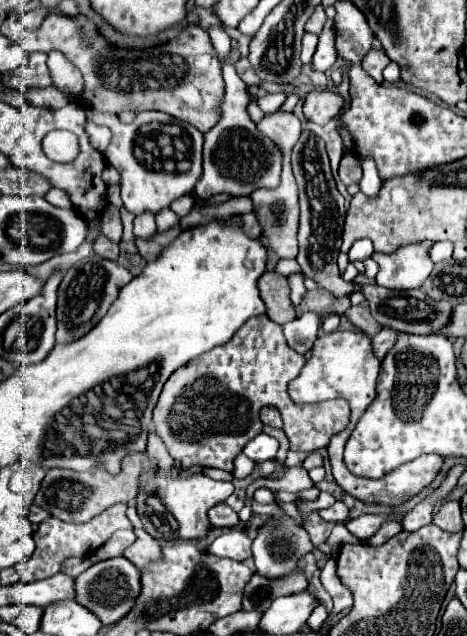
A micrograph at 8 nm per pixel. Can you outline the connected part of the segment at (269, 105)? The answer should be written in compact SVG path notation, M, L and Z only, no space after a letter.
M269 93L269 95L249 95L249 101L257 101L257 105L265 111L265 113L275 113L281 103L285 101L285 93Z

